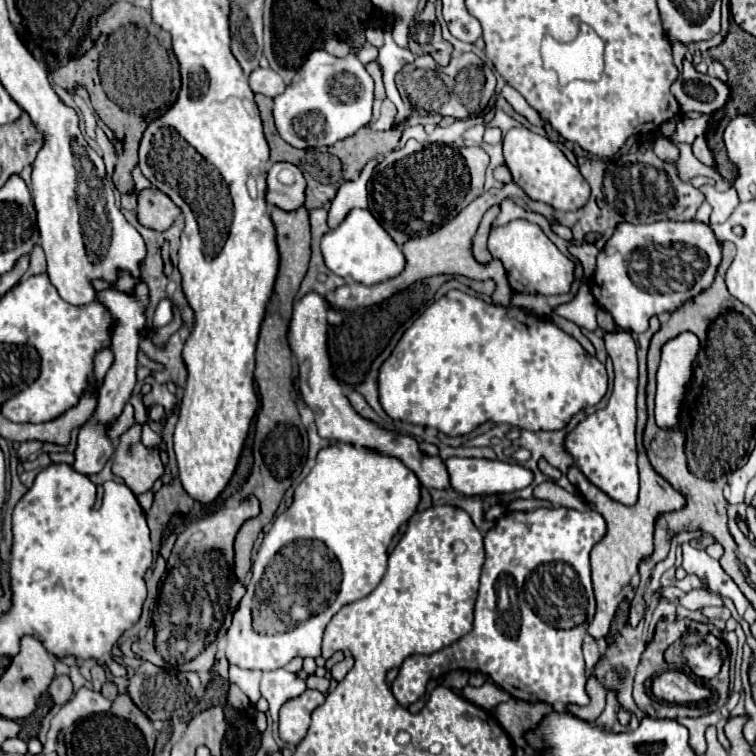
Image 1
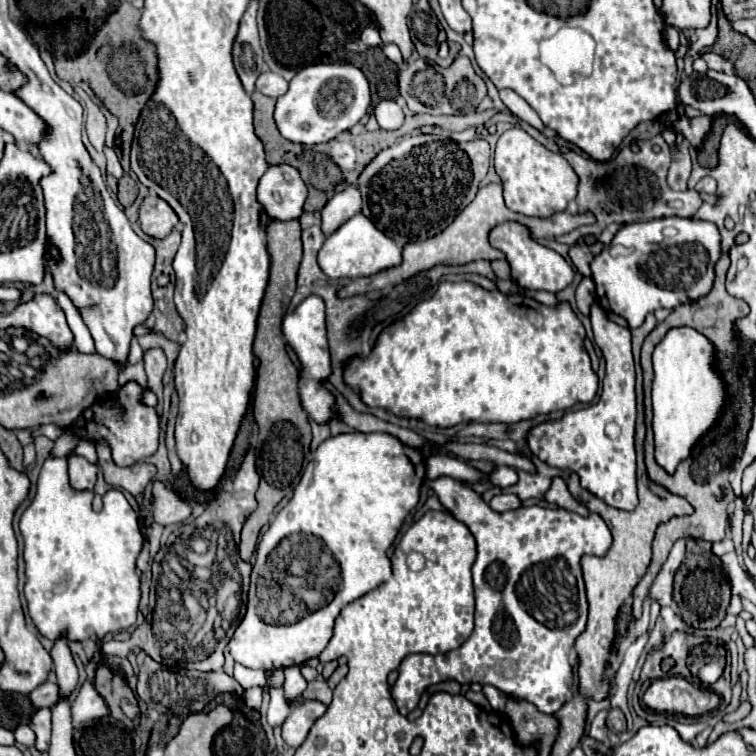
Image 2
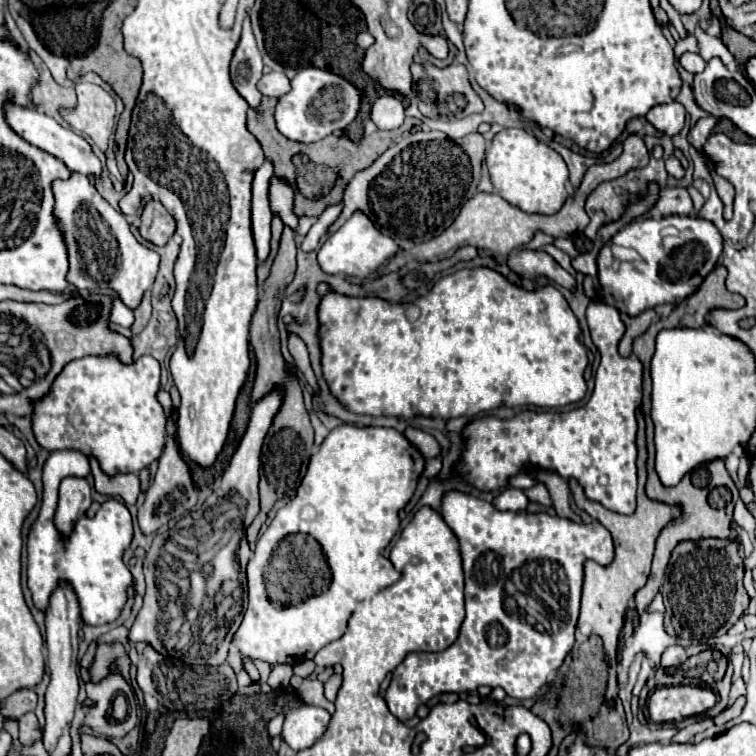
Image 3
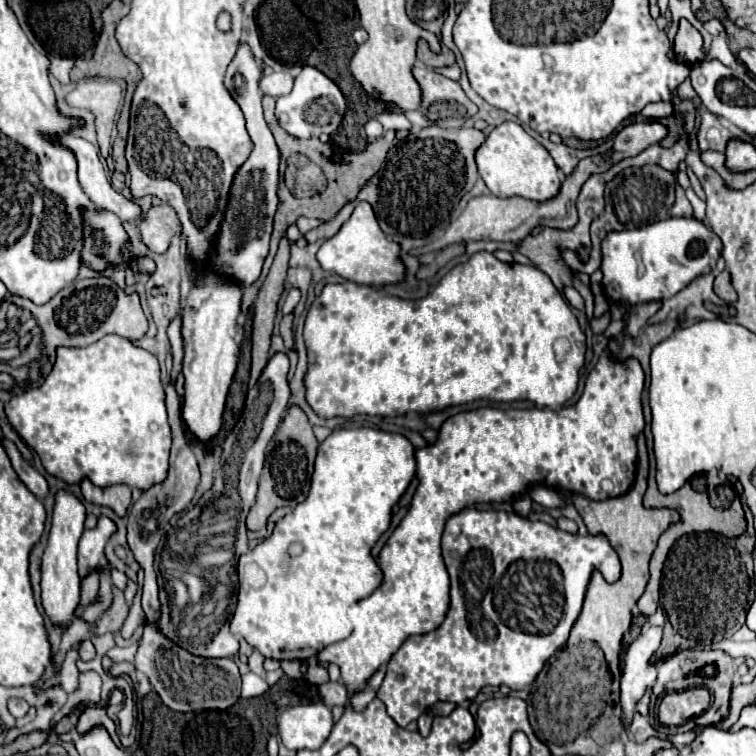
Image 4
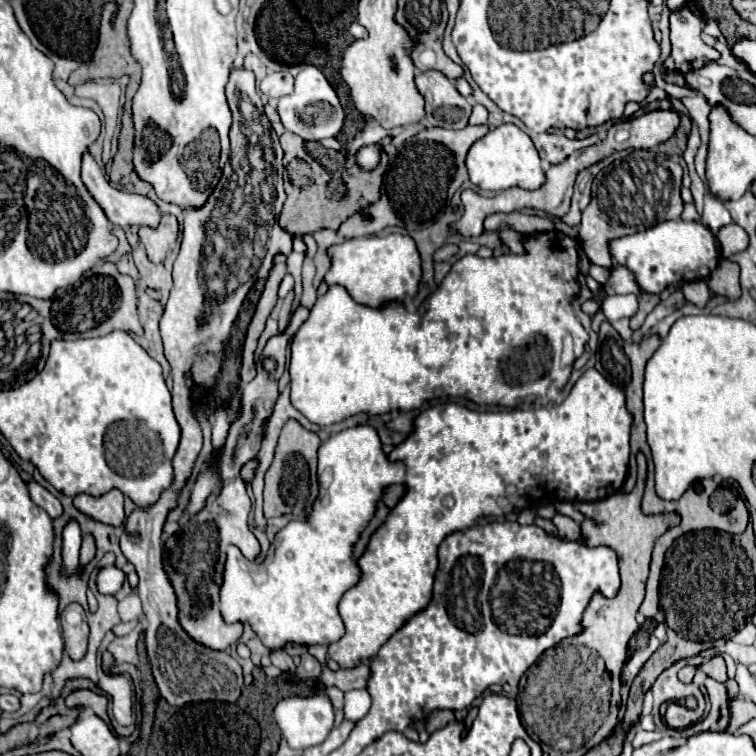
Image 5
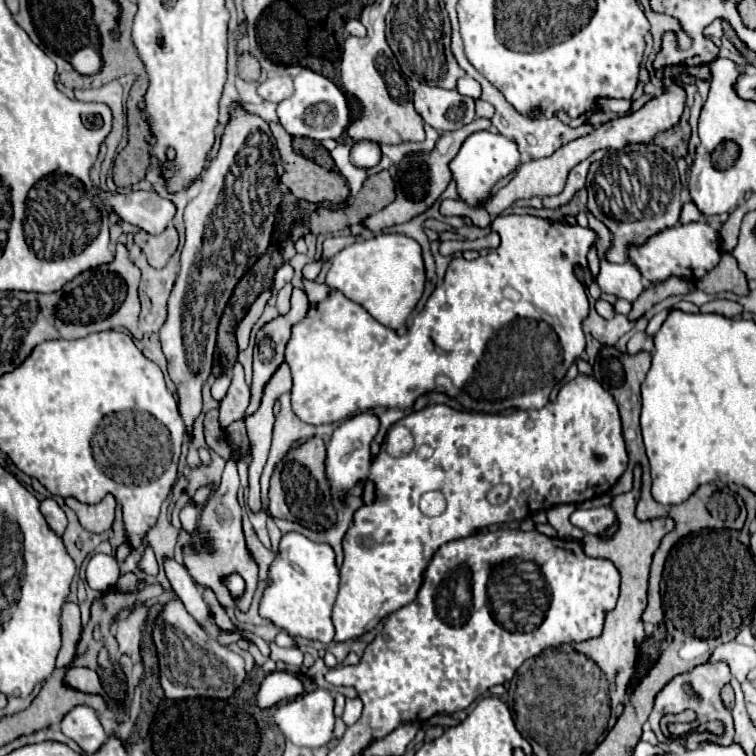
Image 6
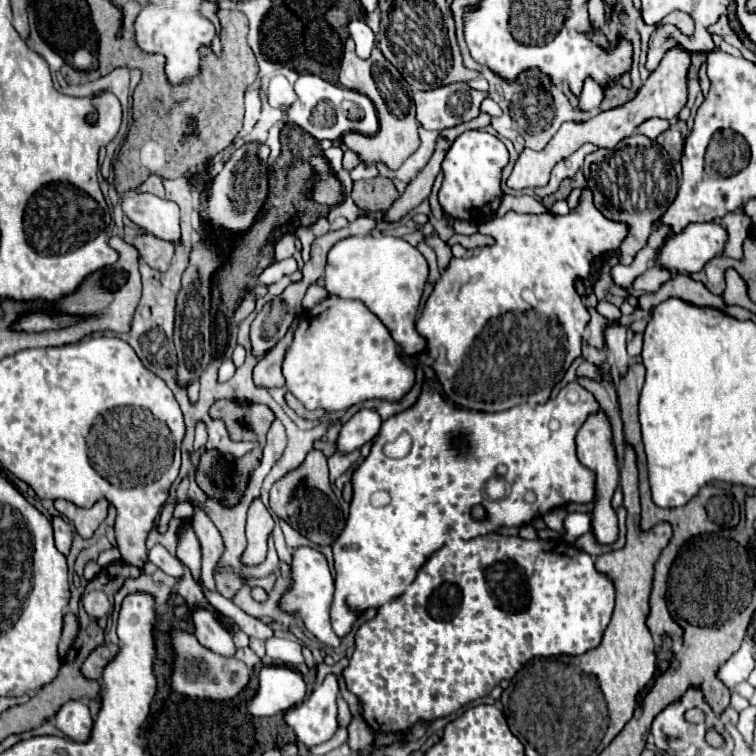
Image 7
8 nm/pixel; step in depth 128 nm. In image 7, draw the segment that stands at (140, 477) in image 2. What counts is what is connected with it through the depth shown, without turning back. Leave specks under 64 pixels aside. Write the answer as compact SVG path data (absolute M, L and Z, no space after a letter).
M56 500L54 506L56 506L56 510L58 510L62 516L66 516L66 518L74 524L76 532L78 532L84 540L94 534L94 530L102 524L102 520L106 518L106 512L108 512L108 502L106 502L106 500L98 500L98 502L96 502L92 508L88 508L88 510L86 510L86 508L78 508L78 506L74 506L74 504L66 502L66 500Z

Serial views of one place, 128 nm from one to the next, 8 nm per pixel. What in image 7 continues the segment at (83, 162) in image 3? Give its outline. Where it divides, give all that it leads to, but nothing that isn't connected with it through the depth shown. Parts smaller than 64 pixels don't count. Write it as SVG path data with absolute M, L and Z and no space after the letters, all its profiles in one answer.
M128 192L122 198L122 210L134 224L148 230L150 234L172 244L180 242L178 206L174 202L162 200L154 194Z

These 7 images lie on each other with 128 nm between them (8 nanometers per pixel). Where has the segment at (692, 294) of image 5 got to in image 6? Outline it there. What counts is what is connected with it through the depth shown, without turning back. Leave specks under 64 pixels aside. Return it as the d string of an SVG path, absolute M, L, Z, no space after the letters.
M722 298L722 300L712 300L712 302L700 306L700 312L716 312L716 314L732 318L732 316L738 316L742 312L742 304Z

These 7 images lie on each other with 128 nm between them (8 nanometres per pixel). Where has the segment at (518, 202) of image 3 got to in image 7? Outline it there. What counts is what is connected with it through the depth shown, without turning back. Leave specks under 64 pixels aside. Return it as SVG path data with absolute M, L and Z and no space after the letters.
M468 130L460 134L442 162L444 182L438 192L438 202L444 216L452 220L466 220L470 224L482 224L484 220L494 218L502 200L500 178L506 164L508 150L496 136L482 130Z

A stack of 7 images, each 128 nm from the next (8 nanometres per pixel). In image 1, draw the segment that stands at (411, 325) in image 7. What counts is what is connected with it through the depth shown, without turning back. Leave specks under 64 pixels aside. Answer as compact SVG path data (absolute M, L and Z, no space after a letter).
M354 208L338 228L326 232L320 242L320 248L326 266L336 276L342 276L346 282L360 282L368 286L378 284L398 276L406 264L402 250L388 236L388 232L376 222L376 218L368 210L360 208Z

